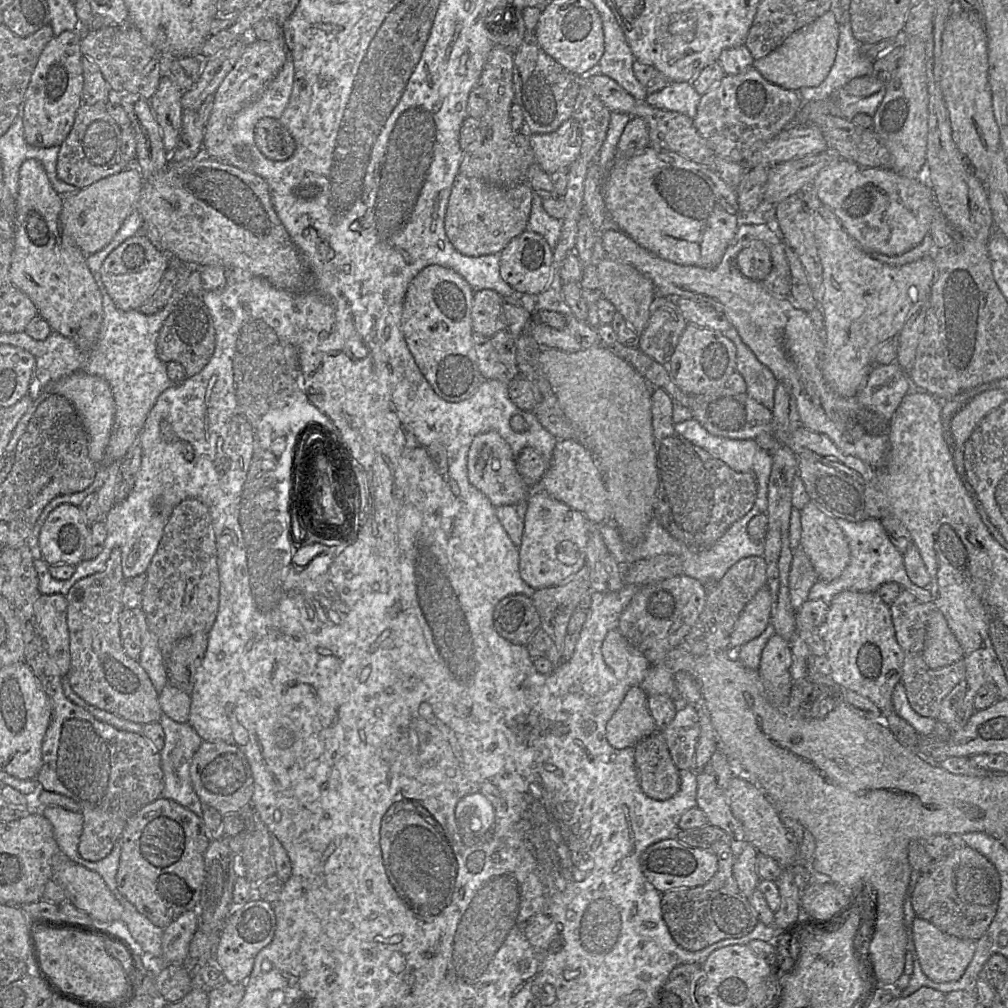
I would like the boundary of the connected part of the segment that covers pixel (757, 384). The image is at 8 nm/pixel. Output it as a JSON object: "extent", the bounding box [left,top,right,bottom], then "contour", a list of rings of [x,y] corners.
{"extent":[723,327,778,409],"contour":[[[734,327],[724,331],[723,334],[735,344],[735,371],[743,376],[747,395],[768,409],[772,409],[774,393],[778,383],[774,374],[757,359]]]}

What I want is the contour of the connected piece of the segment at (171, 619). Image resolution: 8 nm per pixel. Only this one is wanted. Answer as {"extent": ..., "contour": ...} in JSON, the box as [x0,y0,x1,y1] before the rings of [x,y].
{"extent":[141,499,220,664],"contour":[[[186,499],[174,508],[157,552],[146,571],[146,578],[141,608],[145,612],[149,629],[157,638],[165,664],[177,640],[198,632],[208,633],[218,612],[220,582],[215,534],[208,507],[200,500]]]}

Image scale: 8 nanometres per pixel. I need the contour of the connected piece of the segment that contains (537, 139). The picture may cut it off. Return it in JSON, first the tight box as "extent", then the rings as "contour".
{"extent":[530,117,581,174],"contour":[[[574,117],[566,120],[556,131],[530,134],[535,163],[548,174],[569,169],[581,150],[581,127]]]}

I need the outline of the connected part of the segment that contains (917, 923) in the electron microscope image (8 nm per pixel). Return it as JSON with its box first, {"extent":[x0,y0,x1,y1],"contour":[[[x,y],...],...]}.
{"extent":[912,916,977,982],"contour":[[[917,916],[912,923],[912,938],[923,973],[936,982],[960,979],[974,956],[977,942],[944,933],[929,921]]]}

